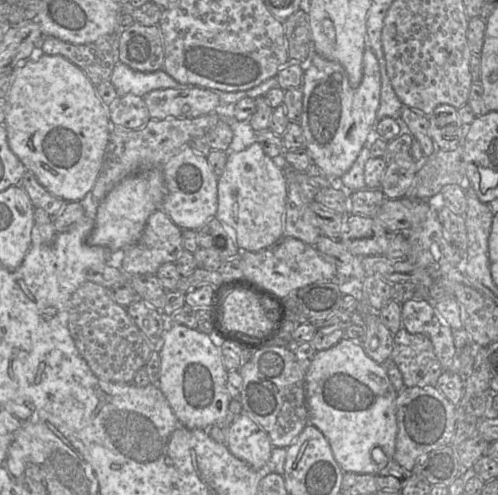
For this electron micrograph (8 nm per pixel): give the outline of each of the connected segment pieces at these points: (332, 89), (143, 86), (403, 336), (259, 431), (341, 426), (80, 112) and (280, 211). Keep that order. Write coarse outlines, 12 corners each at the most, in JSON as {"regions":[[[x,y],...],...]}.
{"regions":[[[369,45],[351,88],[320,54],[304,71],[300,126],[338,181],[376,126],[381,75]],[[120,61],[109,80],[117,97],[142,98],[156,89],[180,84],[164,69],[140,72]],[[404,327],[391,358],[405,387],[435,386],[444,372],[431,340]],[[242,412],[226,446],[254,470],[268,469],[267,432]],[[344,337],[305,372],[309,423],[345,472],[393,460],[396,399]],[[61,55],[4,97],[10,150],[52,195],[92,190],[109,108]],[[258,142],[227,154],[215,217],[240,251],[283,238],[286,179]]]}

